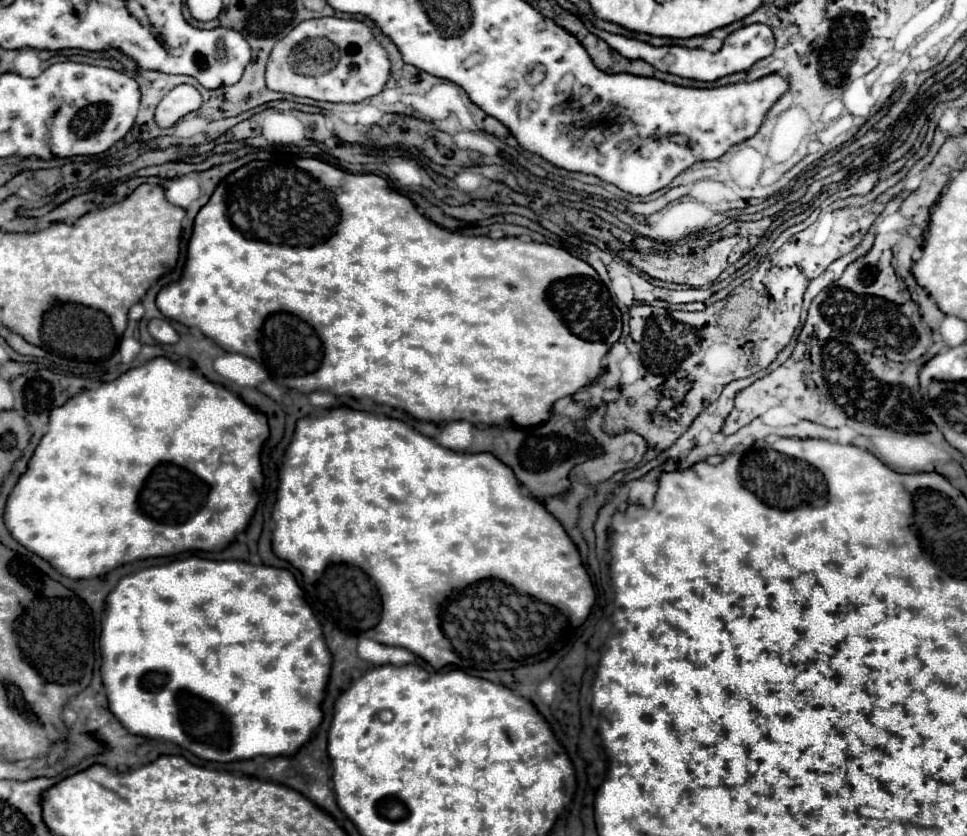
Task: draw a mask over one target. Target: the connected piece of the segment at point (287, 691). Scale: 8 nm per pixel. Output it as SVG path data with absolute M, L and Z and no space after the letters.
M193 555L187 559L171 561L167 565L147 567L143 571L127 575L117 583L117 587L105 599L99 649L101 649L101 677L109 699L109 709L121 721L121 725L133 735L165 739L175 745L181 745L183 749L207 761L229 763L237 759L253 759L257 755L265 755L265 757L291 755L305 741L309 741L313 729L323 719L321 699L331 673L331 653L325 645L319 621L315 619L311 607L305 603L303 591L297 585L293 573L287 569L251 565L243 561L211 561Z

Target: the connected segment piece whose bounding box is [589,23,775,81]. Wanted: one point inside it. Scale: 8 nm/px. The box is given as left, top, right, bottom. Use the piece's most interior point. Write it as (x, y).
(741, 49)

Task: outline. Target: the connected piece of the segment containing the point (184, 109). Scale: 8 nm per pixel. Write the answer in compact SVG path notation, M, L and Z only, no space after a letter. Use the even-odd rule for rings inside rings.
M177 85L161 99L155 111L155 121L161 127L171 127L181 117L197 111L199 107L201 107L201 93L193 85Z

